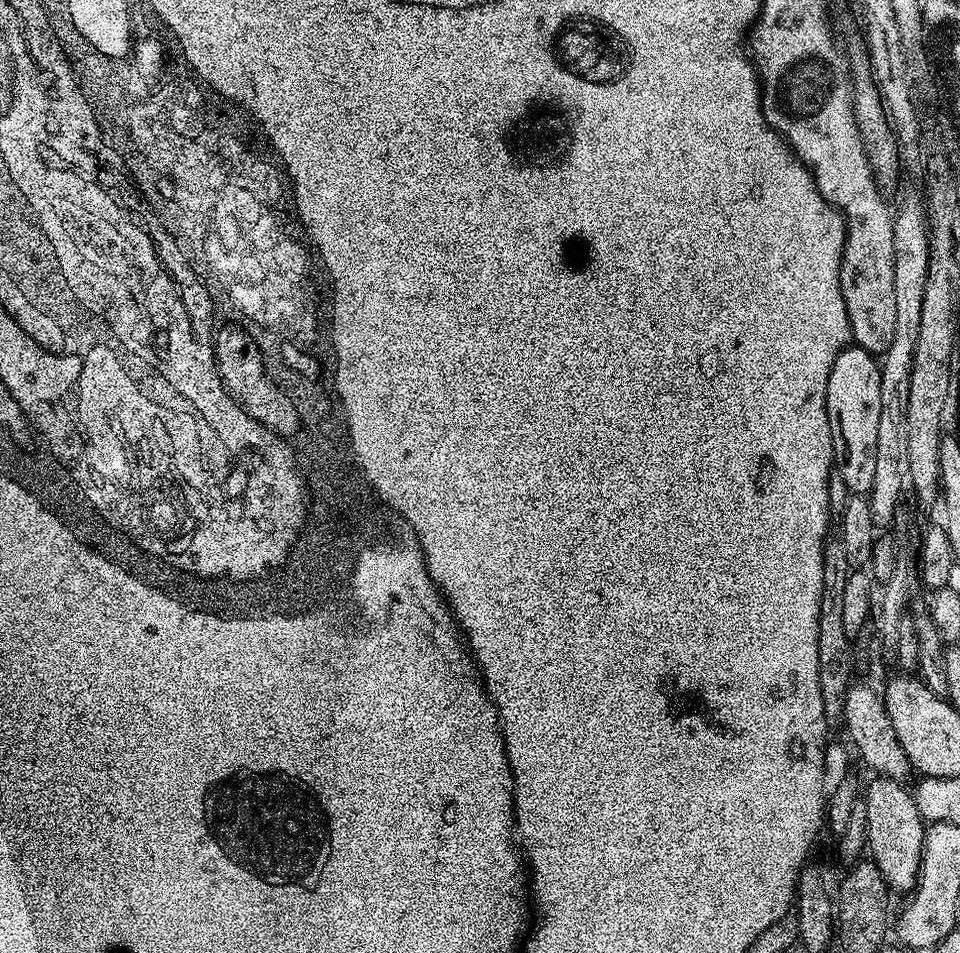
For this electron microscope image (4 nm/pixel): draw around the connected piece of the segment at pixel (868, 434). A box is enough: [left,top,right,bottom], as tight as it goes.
[826,346,882,494]

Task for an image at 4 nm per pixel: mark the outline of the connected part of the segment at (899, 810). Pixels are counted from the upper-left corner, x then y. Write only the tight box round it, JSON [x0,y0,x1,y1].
[862,776,926,894]

